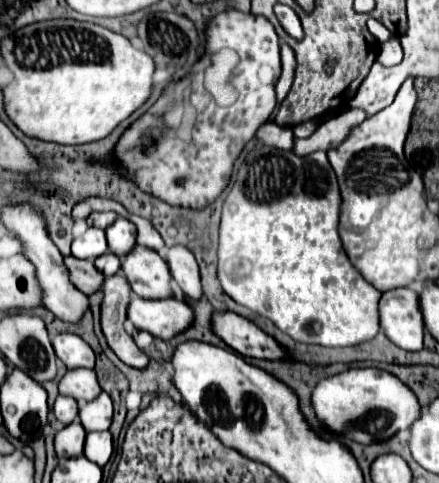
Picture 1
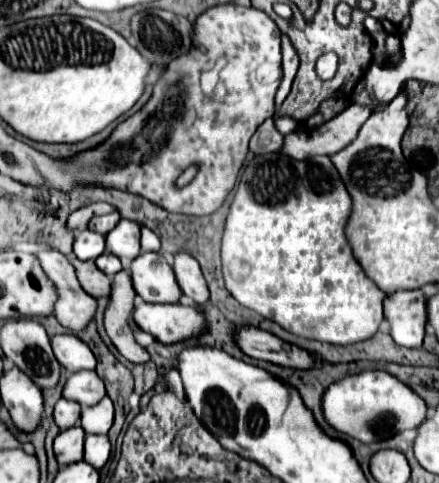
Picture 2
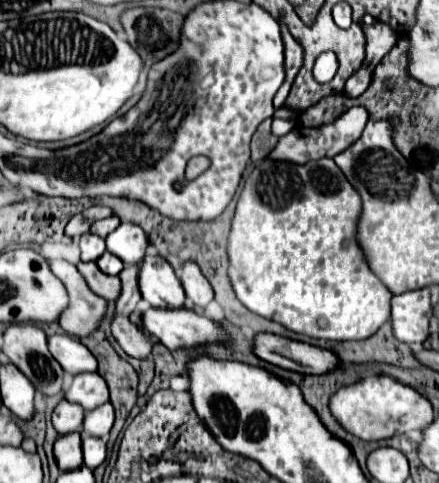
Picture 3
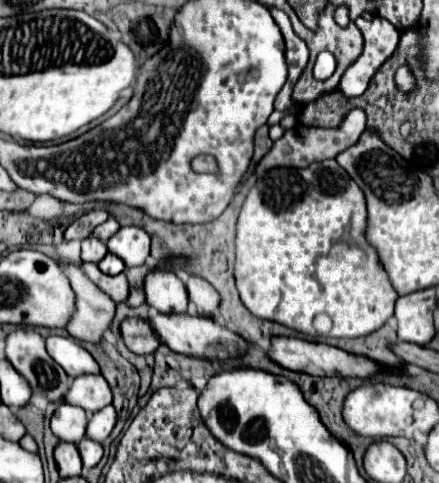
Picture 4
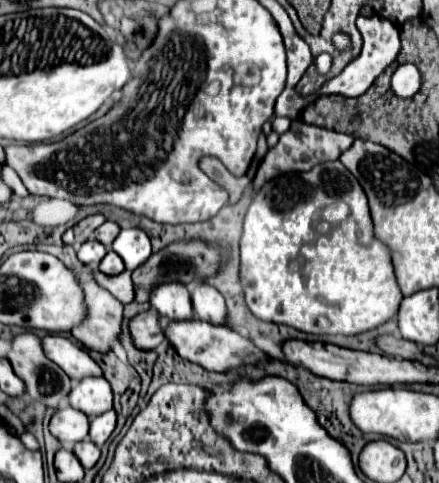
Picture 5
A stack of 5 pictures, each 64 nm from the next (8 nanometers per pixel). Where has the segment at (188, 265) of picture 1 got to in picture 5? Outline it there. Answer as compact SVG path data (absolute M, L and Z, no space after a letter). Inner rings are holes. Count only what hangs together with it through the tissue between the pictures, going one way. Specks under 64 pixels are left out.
M196 282L192 286L192 306L200 320L208 320L212 324L224 324L226 318L226 304L224 296L206 282Z

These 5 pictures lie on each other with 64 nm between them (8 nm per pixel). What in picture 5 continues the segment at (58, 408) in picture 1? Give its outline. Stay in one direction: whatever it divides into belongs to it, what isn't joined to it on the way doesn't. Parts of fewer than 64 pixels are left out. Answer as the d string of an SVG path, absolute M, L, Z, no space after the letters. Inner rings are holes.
M72 406L60 408L50 420L50 432L62 442L62 446L72 448L88 436L88 416Z

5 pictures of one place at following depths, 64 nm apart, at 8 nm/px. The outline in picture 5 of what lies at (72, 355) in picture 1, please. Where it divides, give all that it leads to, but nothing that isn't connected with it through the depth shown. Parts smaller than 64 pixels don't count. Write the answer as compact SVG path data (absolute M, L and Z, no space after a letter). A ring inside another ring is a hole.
M48 334L42 340L46 356L56 362L72 380L80 380L84 376L102 376L100 366L90 358L90 354L70 342L64 336L58 334Z

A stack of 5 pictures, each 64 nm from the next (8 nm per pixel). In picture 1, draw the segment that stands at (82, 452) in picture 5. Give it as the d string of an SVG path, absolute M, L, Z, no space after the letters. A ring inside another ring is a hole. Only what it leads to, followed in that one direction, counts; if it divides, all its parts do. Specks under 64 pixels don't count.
M110 430L104 432L88 432L84 444L84 456L100 466L104 466L112 456L112 434Z

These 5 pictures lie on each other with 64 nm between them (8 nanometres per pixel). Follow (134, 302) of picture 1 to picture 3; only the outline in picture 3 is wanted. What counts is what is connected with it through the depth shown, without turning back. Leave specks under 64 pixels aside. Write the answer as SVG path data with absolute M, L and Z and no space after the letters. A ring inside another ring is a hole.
M148 308L142 312L142 328L166 348L190 348L214 340L226 340L220 326L188 308Z

